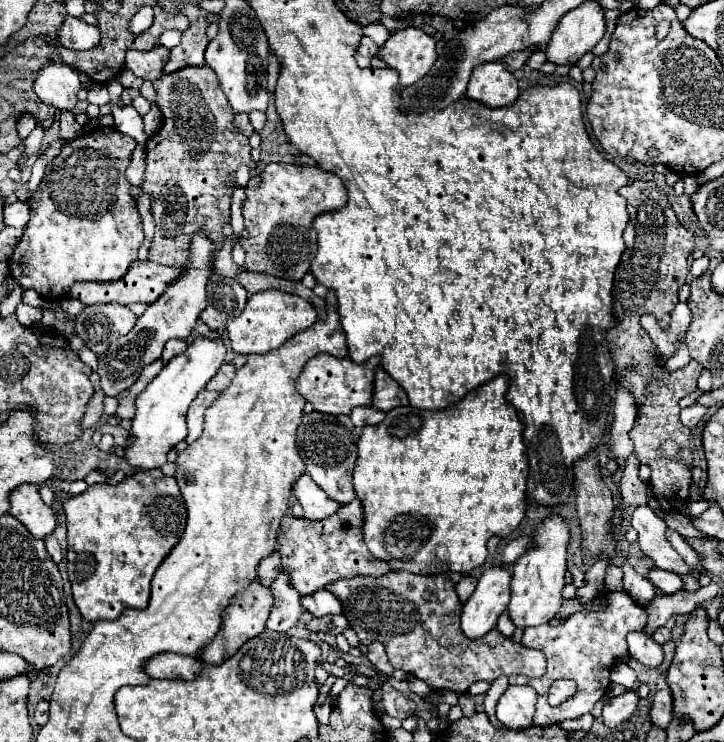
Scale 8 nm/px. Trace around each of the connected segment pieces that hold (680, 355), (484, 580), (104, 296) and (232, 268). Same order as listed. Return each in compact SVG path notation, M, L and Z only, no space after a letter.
M682 342L680 346L678 346L678 352L664 364L664 368L666 370L670 370L670 372L674 372L674 370L680 370L680 368L684 368L686 364L690 362L690 354L688 354L688 346Z
M488 568L470 596L470 600L462 608L462 632L470 640L478 640L490 630L496 628L500 614L508 606L508 582L510 574L500 568Z
M148 260L146 262L134 262L132 264L132 270L120 282L108 282L108 284L78 282L76 286L72 286L70 296L76 298L76 300L80 300L80 302L84 302L86 306L90 306L90 304L132 304L132 302L152 304L180 276L182 276L182 270L180 268L162 266L162 264L154 264L154 262L148 262Z
M224 240L222 250L216 254L216 258L212 260L212 270L224 278L236 278L238 272L242 270L230 256L230 242Z

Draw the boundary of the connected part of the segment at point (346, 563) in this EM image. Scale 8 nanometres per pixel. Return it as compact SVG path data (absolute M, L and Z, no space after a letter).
M352 500L348 506L340 506L336 514L324 518L324 520L306 520L296 518L292 514L284 516L278 528L278 538L274 552L266 560L258 564L256 580L264 586L272 584L272 578L280 572L290 576L290 584L296 592L314 594L316 590L322 590L328 582L334 582L338 578L352 578L352 576L384 576L388 574L388 566L384 562L376 562L372 554L368 554L368 548L362 540L362 510L356 500Z

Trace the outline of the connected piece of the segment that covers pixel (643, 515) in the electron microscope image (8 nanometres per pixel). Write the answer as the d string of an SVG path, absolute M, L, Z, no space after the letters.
M642 504L632 514L632 526L638 532L640 550L656 564L656 568L666 572L690 574L692 568L678 556L678 552L666 540L666 522L658 518L650 506Z

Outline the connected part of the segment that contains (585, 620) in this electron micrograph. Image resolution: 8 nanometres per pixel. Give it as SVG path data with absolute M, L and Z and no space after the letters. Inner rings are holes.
M608 592L606 604L598 612L576 612L572 614L564 624L558 628L544 626L544 628L528 628L524 630L522 644L528 648L538 648L546 654L548 670L542 678L524 678L524 676L512 676L508 678L510 684L524 684L532 686L538 694L536 714L534 714L534 726L550 726L558 724L562 720L572 720L588 714L594 704L604 696L608 684L610 684L610 670L612 666L628 654L626 636L630 632L642 632L648 622L648 612L644 606L636 604L626 592ZM558 678L570 678L578 684L578 692L574 698L566 700L558 708L552 708L548 704L548 688Z

